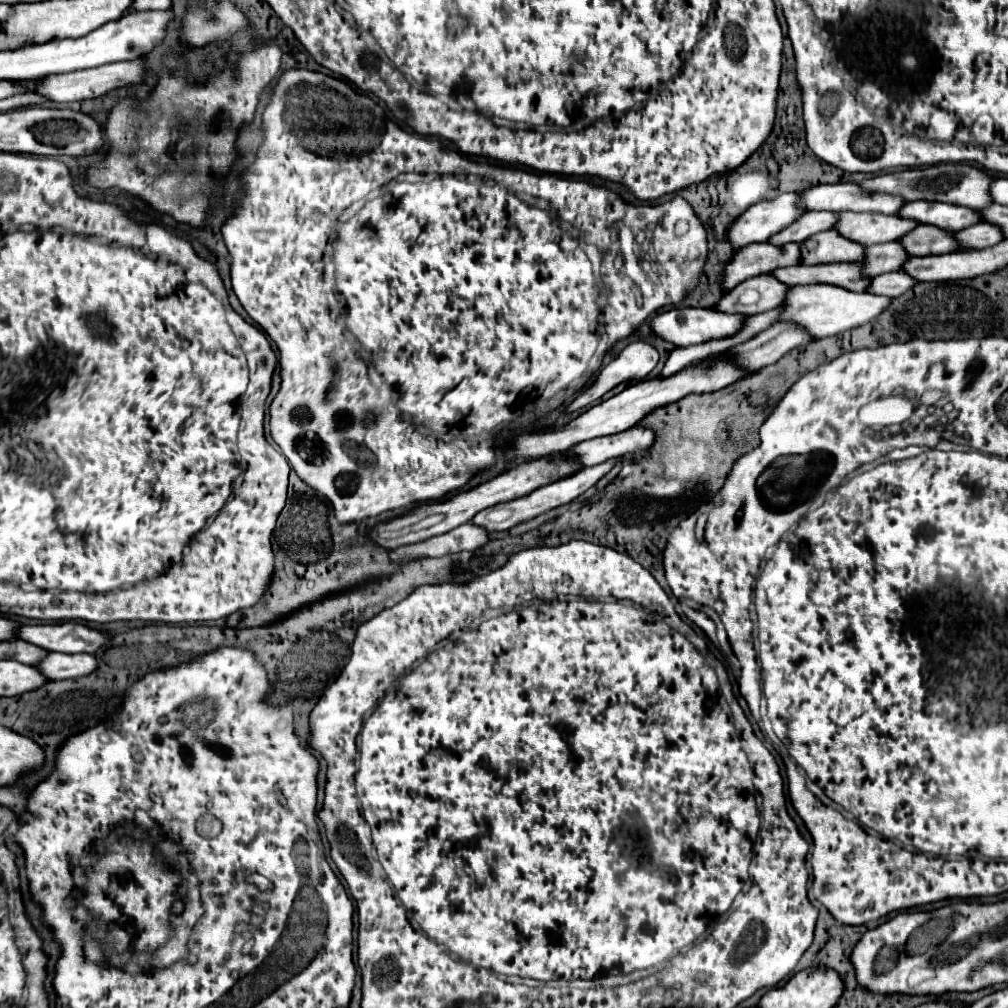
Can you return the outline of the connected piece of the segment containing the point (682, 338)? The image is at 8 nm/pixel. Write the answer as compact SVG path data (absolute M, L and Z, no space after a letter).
M672 308L668 312L658 314L652 320L652 330L660 338L664 338L676 346L692 346L692 344L702 344L702 342L734 336L738 330L742 330L746 318L748 316L744 316L744 314L728 314L728 312L720 312L714 308Z

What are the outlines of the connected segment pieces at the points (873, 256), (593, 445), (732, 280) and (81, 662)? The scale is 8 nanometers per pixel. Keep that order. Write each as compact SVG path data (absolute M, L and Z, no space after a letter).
M886 242L886 244L874 244L866 246L866 258L864 262L870 266L872 274L884 274L902 270L902 266L910 260L910 254L904 250L900 242Z
M632 426L624 432L616 432L610 436L600 436L586 440L578 446L574 446L570 452L576 454L584 466L592 466L598 462L604 462L608 458L648 448L656 440L656 432L648 426Z
M770 242L748 244L738 250L734 262L730 262L730 270L726 270L726 290L732 290L746 278L758 276L766 270L776 270L782 266L796 266L802 262L800 244L788 242L782 246L774 246Z
M50 652L38 668L50 676L50 680L66 680L66 678L80 678L88 676L98 670L98 658L94 654L60 654Z

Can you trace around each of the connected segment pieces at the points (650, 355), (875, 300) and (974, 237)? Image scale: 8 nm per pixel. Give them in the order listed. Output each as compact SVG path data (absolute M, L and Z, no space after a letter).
M642 340L628 344L620 352L620 356L616 360L612 360L600 372L598 380L590 388L586 388L582 394L578 394L578 398L570 404L568 412L596 402L608 390L612 390L614 386L618 386L622 382L630 384L630 382L636 382L636 380L644 380L654 370L654 366L658 364L658 358L660 358L658 350L654 346L642 342Z
M810 284L810 286L794 286L790 290L790 298L786 298L786 314L782 314L780 320L794 320L800 326L806 326L806 330L812 334L812 338L826 338L834 334L842 334L846 330L852 330L856 326L862 326L866 322L872 322L878 318L894 298L890 296L878 296L870 292L850 292L840 286L832 284Z
M980 222L978 226L970 226L968 230L954 232L954 238L958 238L964 248L988 248L1002 242L1004 234L996 224Z

